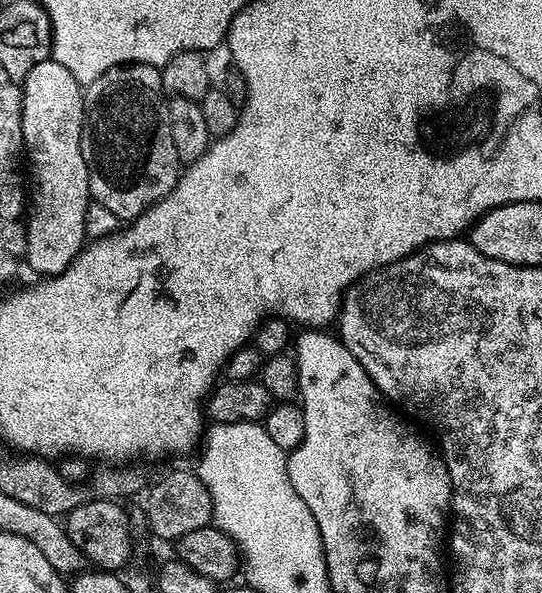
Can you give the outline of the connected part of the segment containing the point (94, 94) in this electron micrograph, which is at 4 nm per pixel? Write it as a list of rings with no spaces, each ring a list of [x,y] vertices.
[[[142,62],[117,66],[88,83],[83,93],[85,121],[81,127],[81,147],[92,201],[103,204],[128,224],[168,196],[183,173],[175,140],[171,140],[160,69]]]

